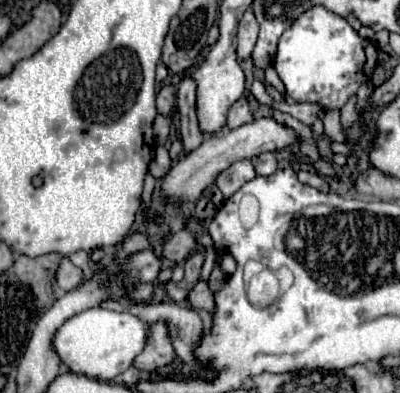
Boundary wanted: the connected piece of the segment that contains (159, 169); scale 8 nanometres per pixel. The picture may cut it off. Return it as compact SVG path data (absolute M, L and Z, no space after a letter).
M155 154L149 162L149 174L155 176L155 178L161 178L167 174L167 170L171 168L171 160L155 160Z

